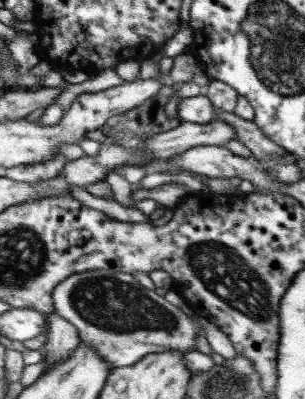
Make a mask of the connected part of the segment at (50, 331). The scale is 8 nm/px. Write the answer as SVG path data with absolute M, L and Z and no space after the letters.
M56 310L48 313L45 361L51 369L54 364L66 360L76 351L82 342L80 334L77 327L71 325Z

